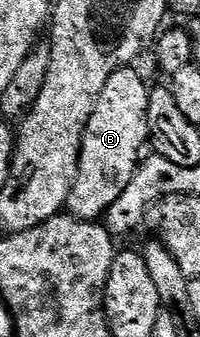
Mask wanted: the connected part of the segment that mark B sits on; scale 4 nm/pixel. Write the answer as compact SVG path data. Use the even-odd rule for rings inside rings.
M123 68L108 76L108 84L104 84L104 92L100 92L96 100L96 108L88 120L80 148L78 171L68 203L69 213L73 217L101 219L128 188L143 157L142 145L145 147L149 139L150 92L151 87L146 86L145 80L134 68Z

